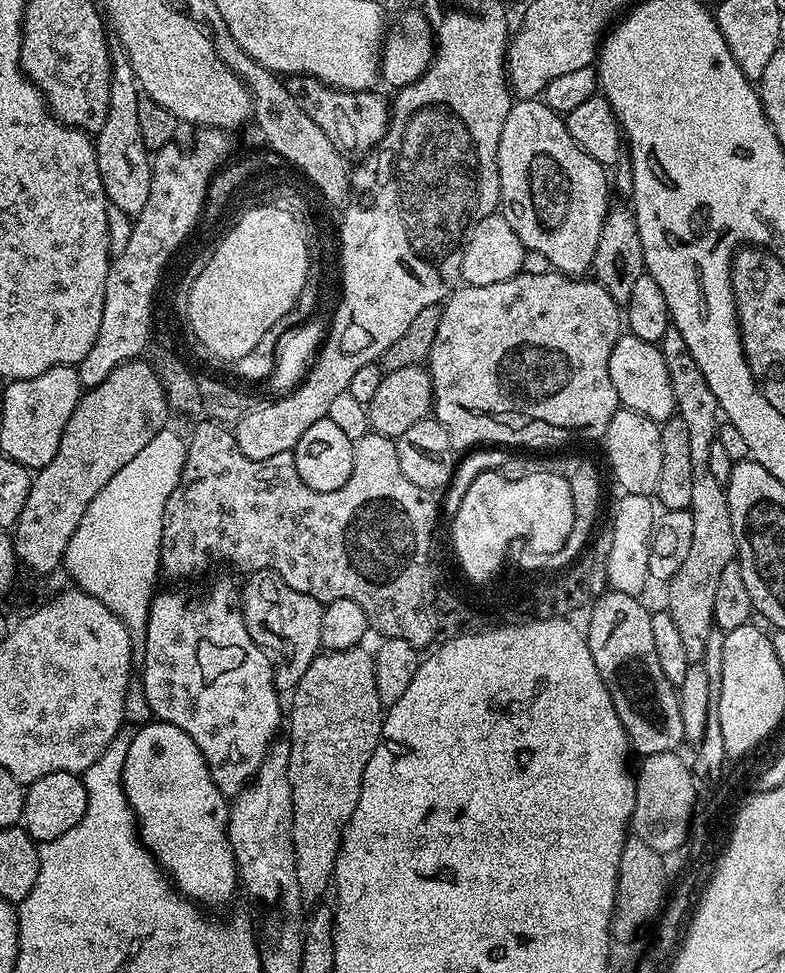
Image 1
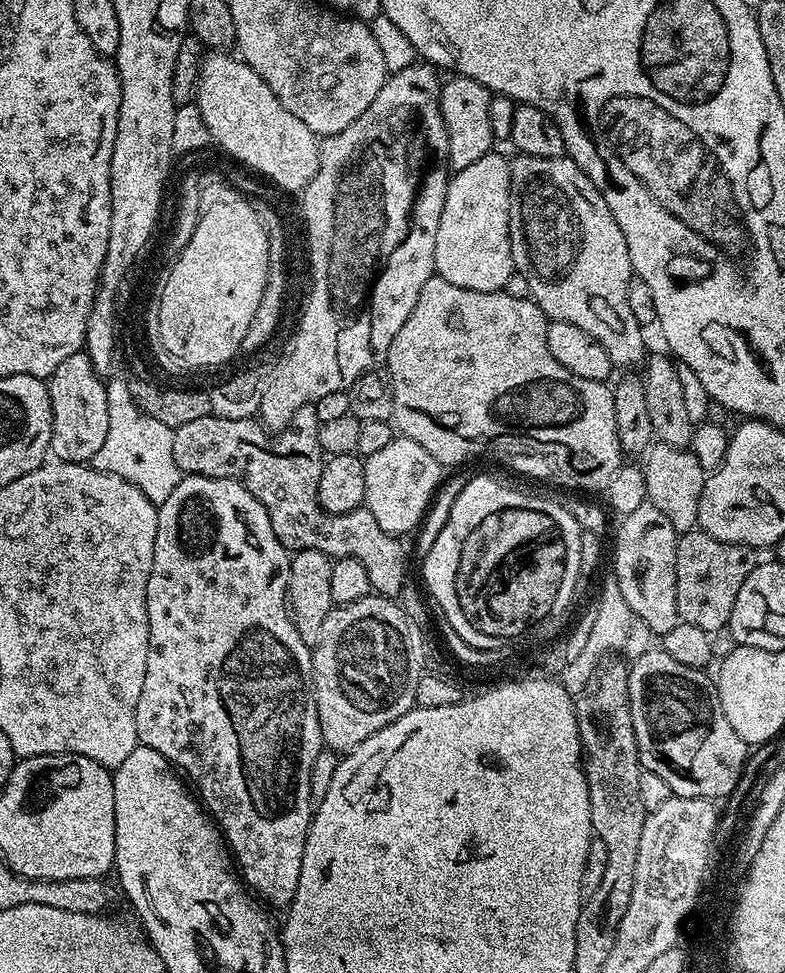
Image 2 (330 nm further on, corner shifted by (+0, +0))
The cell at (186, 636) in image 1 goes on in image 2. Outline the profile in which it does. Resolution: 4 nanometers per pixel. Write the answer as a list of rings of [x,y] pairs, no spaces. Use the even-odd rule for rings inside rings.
[[[185,475],[178,486],[174,486],[170,498],[158,505],[156,517],[158,534],[154,538],[154,566],[150,570],[150,582],[146,582],[148,657],[146,679],[142,681],[142,694],[138,698],[138,741],[150,746],[150,750],[158,750],[158,754],[166,757],[187,777],[203,807],[218,825],[245,885],[261,901],[269,900],[274,907],[284,910],[291,904],[298,890],[298,874],[302,874],[302,850],[306,846],[314,811],[310,794],[310,770],[324,743],[318,726],[316,699],[312,693],[312,650],[306,642],[302,642],[302,634],[298,634],[288,606],[292,556],[282,546],[282,542],[278,542],[274,526],[270,526],[270,514],[266,514],[266,506],[262,506],[262,502],[258,502],[258,498],[246,490],[243,482],[230,476]]]

